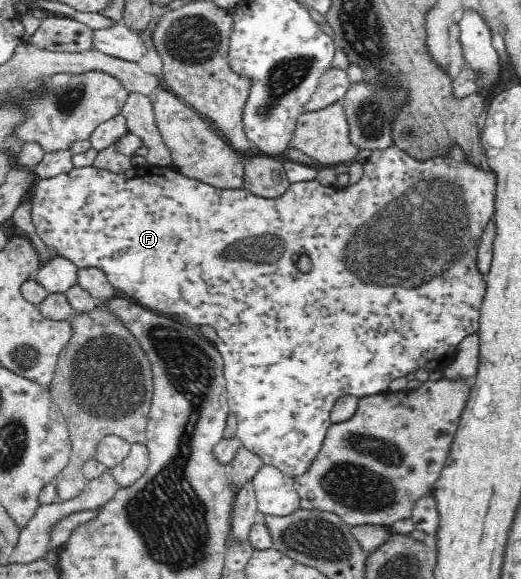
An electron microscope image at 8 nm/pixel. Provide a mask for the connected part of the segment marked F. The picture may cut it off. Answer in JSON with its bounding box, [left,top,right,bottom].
[32,144,496,477]

